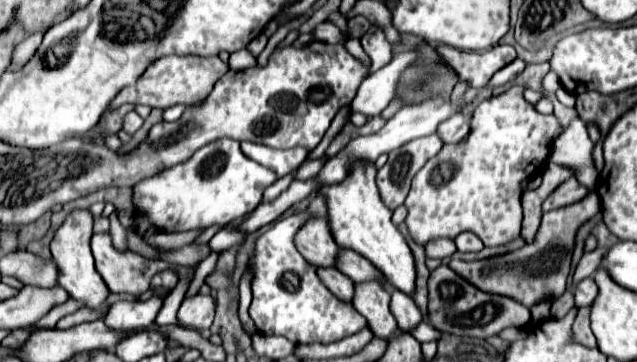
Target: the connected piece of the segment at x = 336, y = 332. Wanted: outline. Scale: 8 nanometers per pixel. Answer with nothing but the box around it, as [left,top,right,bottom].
[249,197,367,343]

